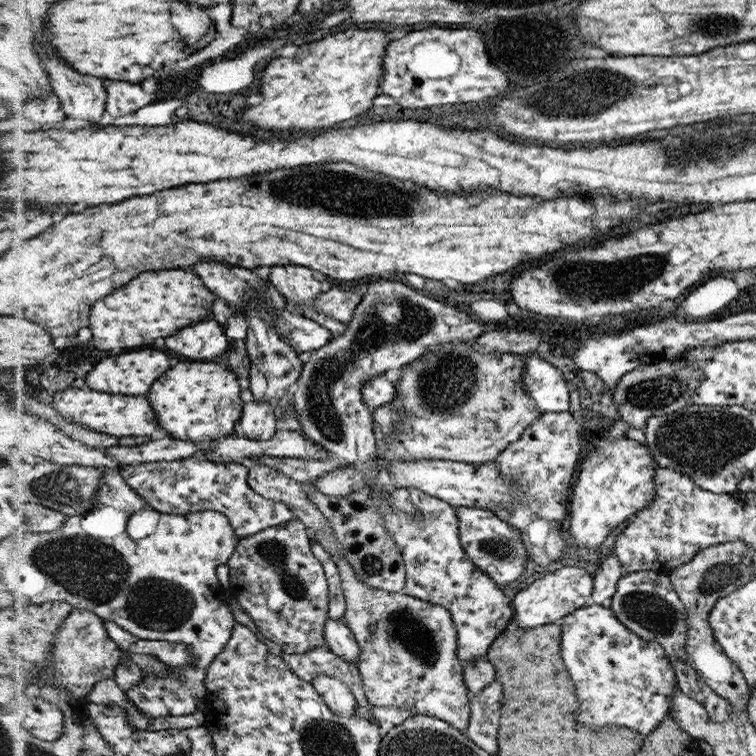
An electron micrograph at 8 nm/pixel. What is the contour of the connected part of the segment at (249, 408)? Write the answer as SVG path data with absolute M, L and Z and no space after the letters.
M255 398L245 402L244 418L240 422L244 435L253 440L270 440L276 434L276 416L270 404Z

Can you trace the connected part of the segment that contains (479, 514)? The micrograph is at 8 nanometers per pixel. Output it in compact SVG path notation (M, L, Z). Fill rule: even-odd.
M456 507L458 522L462 522L462 542L466 542L465 553L469 558L474 558L486 574L490 574L499 587L512 584L524 570L526 570L526 548L520 540L520 534L514 530L516 526L510 526L502 522L492 510L477 509L474 507Z

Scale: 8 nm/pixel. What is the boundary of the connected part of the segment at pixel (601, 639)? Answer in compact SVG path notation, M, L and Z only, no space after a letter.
M587 604L559 621L563 630L561 655L569 675L576 684L577 721L595 730L608 725L626 727L648 736L669 715L678 694L676 672L660 643L641 638L622 623L608 605Z

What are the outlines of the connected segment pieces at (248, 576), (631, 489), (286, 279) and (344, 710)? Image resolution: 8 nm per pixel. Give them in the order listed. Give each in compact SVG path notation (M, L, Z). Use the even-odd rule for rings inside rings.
M297 518L276 525L253 537L241 538L237 552L233 554L229 565L232 568L232 580L229 589L244 610L255 619L262 635L269 642L277 644L286 654L305 654L325 645L325 625L328 618L329 596L328 581L323 566L311 551L310 534L304 522Z
M635 439L594 440L579 466L573 493L570 495L570 534L585 554L594 555L595 550L606 540L606 536L630 516L648 508L657 496L654 482L654 460L650 458L646 445Z
M274 265L268 279L276 287L276 291L290 302L291 309L294 306L300 306L304 318L321 323L329 329L334 338L342 335L347 329L347 323L340 322L325 313L319 315L314 310L313 300L322 294L322 284L314 278L312 269L304 266Z
M318 675L312 683L325 703L339 715L349 717L358 711L357 700L345 682L326 675Z

